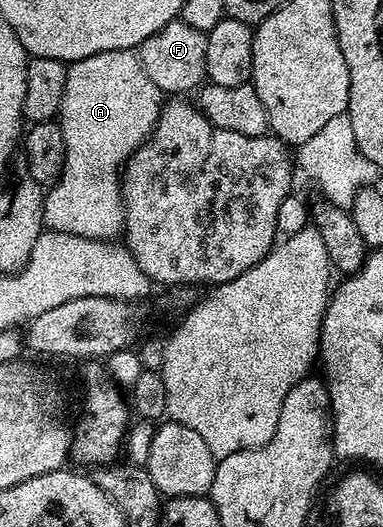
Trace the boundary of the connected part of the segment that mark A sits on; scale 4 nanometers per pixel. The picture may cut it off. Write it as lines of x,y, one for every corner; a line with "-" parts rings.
137,50
96,53
67,66
66,92
60,112
60,126
64,133
64,169
62,176
46,191
44,217
49,230
103,241
113,240
113,235
123,234
126,209
122,206
120,176
126,160
154,132
163,106
163,92
152,85
152,77
144,73

